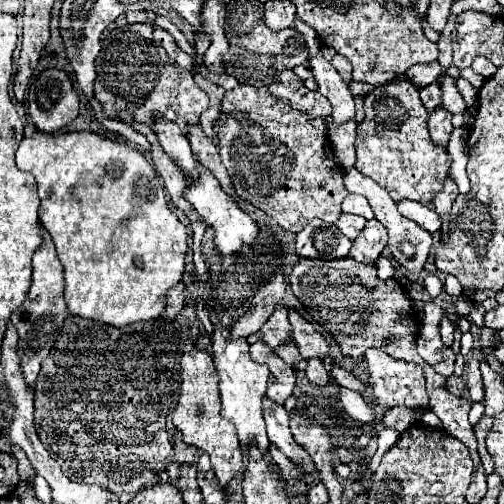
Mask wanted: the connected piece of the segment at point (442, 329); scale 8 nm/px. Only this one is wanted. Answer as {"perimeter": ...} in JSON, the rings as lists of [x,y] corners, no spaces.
{"perimeter":[[[443,317],[441,319],[441,323],[439,323],[439,333],[441,333],[441,339],[443,339],[443,343],[447,345],[447,347],[451,347],[451,343],[453,343],[453,325],[451,325],[451,321],[447,319],[447,317]]]}

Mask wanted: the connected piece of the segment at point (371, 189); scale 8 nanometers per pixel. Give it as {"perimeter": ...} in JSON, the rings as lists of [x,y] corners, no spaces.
{"perimeter":[[[355,167],[343,173],[343,181],[345,181],[345,187],[347,187],[349,193],[361,193],[361,195],[367,197],[369,205],[371,205],[373,211],[375,211],[375,217],[383,223],[383,227],[385,227],[387,233],[389,233],[389,249],[391,249],[393,259],[395,259],[401,267],[405,267],[407,271],[419,273],[419,271],[423,269],[423,263],[425,263],[425,259],[427,259],[427,255],[429,255],[429,251],[431,251],[431,245],[433,245],[431,233],[425,233],[425,229],[421,229],[415,221],[409,221],[407,217],[401,217],[401,213],[397,211],[397,203],[391,201],[389,193],[385,193],[385,189],[381,189],[371,177],[359,173]]]}

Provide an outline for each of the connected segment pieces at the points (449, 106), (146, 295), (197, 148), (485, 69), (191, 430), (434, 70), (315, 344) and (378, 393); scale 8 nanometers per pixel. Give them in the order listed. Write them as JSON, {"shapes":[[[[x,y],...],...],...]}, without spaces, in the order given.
{"shapes":[[[[443,75],[443,79],[439,81],[441,87],[441,99],[443,99],[443,107],[449,113],[463,113],[465,111],[465,101],[457,89],[457,81],[451,75]]],[[[35,131],[33,137],[23,137],[17,149],[17,167],[29,171],[37,181],[41,197],[39,221],[51,235],[65,269],[69,313],[113,327],[157,319],[165,309],[167,291],[181,281],[185,271],[187,229],[171,213],[163,181],[149,159],[135,147],[89,131],[57,135]]],[[[191,127],[189,129],[189,143],[191,143],[191,149],[197,157],[197,161],[207,167],[215,179],[221,183],[221,187],[225,189],[225,193],[229,193],[231,201],[239,203],[237,195],[235,195],[235,189],[233,189],[233,183],[229,181],[229,175],[225,171],[225,167],[221,165],[221,159],[219,159],[219,151],[217,147],[211,143],[211,139],[201,131],[201,127]]],[[[481,55],[473,59],[473,65],[471,65],[471,69],[473,69],[475,73],[483,75],[485,79],[489,79],[489,77],[491,77],[491,75],[497,71],[497,69],[493,67],[493,63],[489,63],[489,61],[487,61],[487,57],[481,57]]],[[[191,345],[185,347],[183,359],[181,359],[181,393],[177,407],[173,411],[173,425],[181,431],[183,441],[187,445],[195,445],[199,451],[209,453],[215,477],[221,487],[227,487],[231,479],[241,471],[243,467],[243,455],[239,449],[237,433],[233,423],[221,417],[221,399],[219,399],[219,377],[213,367],[211,357],[207,351],[195,349]]],[[[431,61],[429,65],[413,65],[413,67],[405,73],[405,77],[407,77],[409,81],[413,81],[417,87],[425,87],[425,85],[437,81],[437,79],[441,77],[441,73],[443,73],[441,63],[439,63],[439,61]]],[[[289,309],[289,321],[293,325],[293,341],[297,343],[303,359],[331,355],[331,343],[321,333],[317,333],[315,327],[309,321],[305,321],[297,309]]],[[[367,349],[365,361],[369,367],[367,387],[371,391],[371,401],[377,407],[393,409],[393,407],[409,407],[409,409],[425,409],[429,407],[429,395],[425,389],[425,375],[421,365],[409,361],[395,361],[387,353],[379,349]]]]}

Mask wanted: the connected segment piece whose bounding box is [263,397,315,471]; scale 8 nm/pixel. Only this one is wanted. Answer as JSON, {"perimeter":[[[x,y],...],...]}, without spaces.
{"perimeter":[[[265,397],[263,399],[263,417],[267,423],[269,441],[275,443],[291,461],[295,461],[297,465],[303,465],[307,471],[313,471],[315,465],[313,465],[309,453],[305,453],[305,449],[301,445],[297,445],[293,435],[289,433],[289,413],[285,411],[285,407],[273,403]]]}

